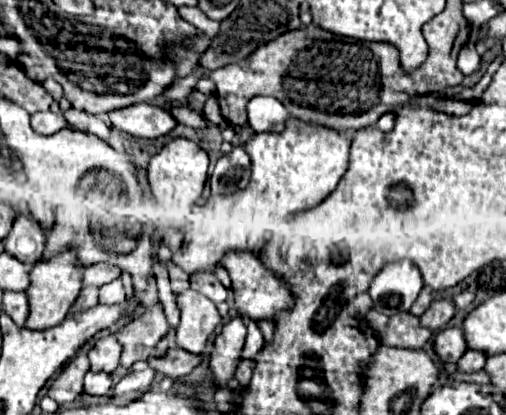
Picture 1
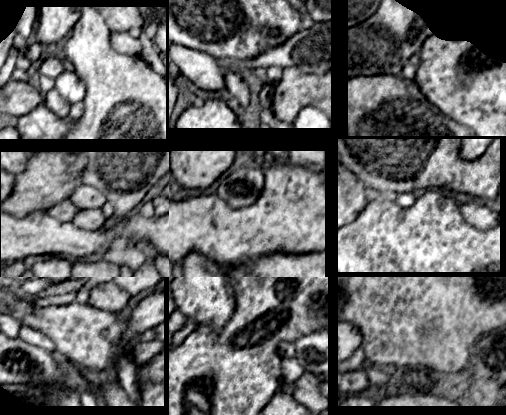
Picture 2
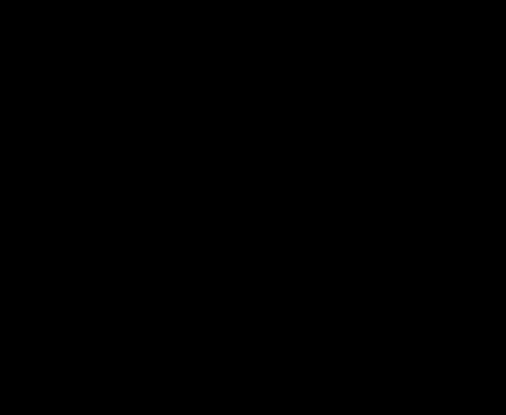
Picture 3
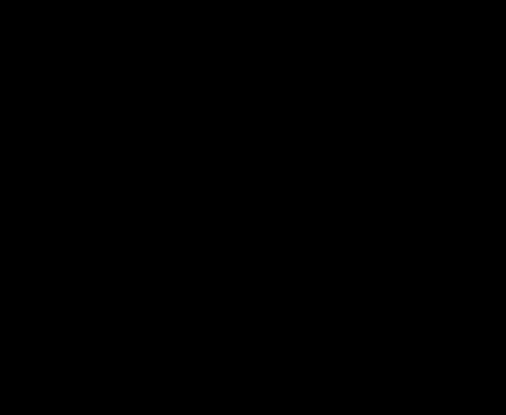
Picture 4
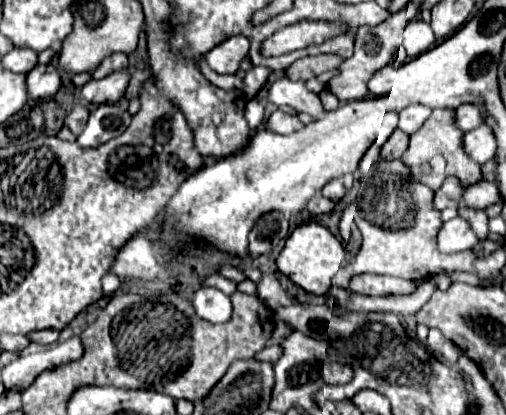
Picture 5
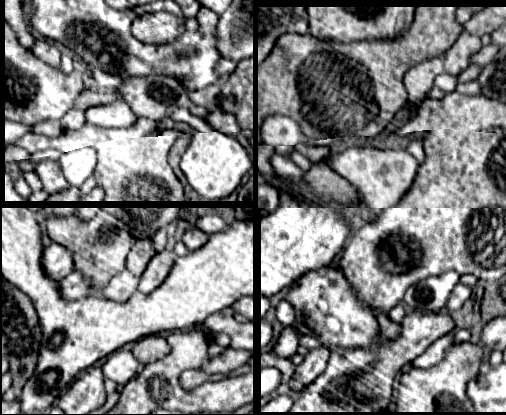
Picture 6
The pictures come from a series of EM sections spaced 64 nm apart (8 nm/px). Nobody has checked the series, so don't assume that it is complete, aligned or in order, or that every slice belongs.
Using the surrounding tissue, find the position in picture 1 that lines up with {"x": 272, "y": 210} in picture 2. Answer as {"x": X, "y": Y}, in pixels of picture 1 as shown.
{"x": 268, "y": 183}

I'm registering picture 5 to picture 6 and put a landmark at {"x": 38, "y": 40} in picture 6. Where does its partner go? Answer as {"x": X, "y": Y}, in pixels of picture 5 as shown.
{"x": 451, "y": 364}

